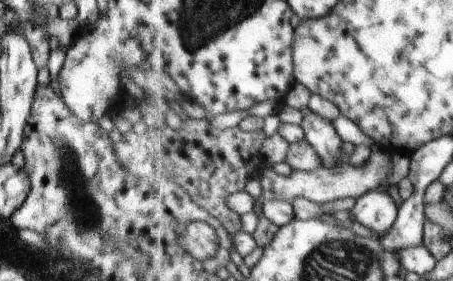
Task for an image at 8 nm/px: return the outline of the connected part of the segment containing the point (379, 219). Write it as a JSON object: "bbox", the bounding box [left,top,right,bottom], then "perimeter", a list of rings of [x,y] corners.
{"bbox":[351,190,398,237],"perimeter":[[[373,190],[356,199],[351,212],[355,220],[381,237],[393,227],[398,210],[389,194]]]}

